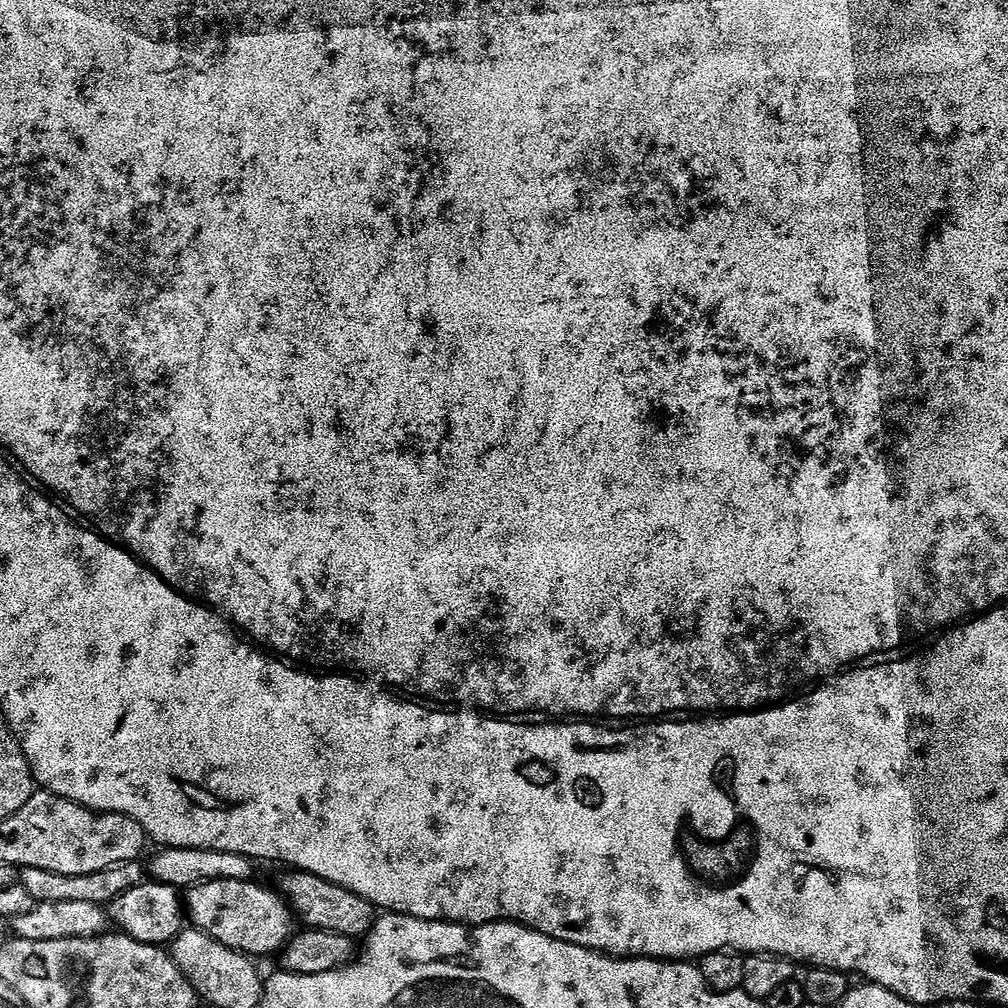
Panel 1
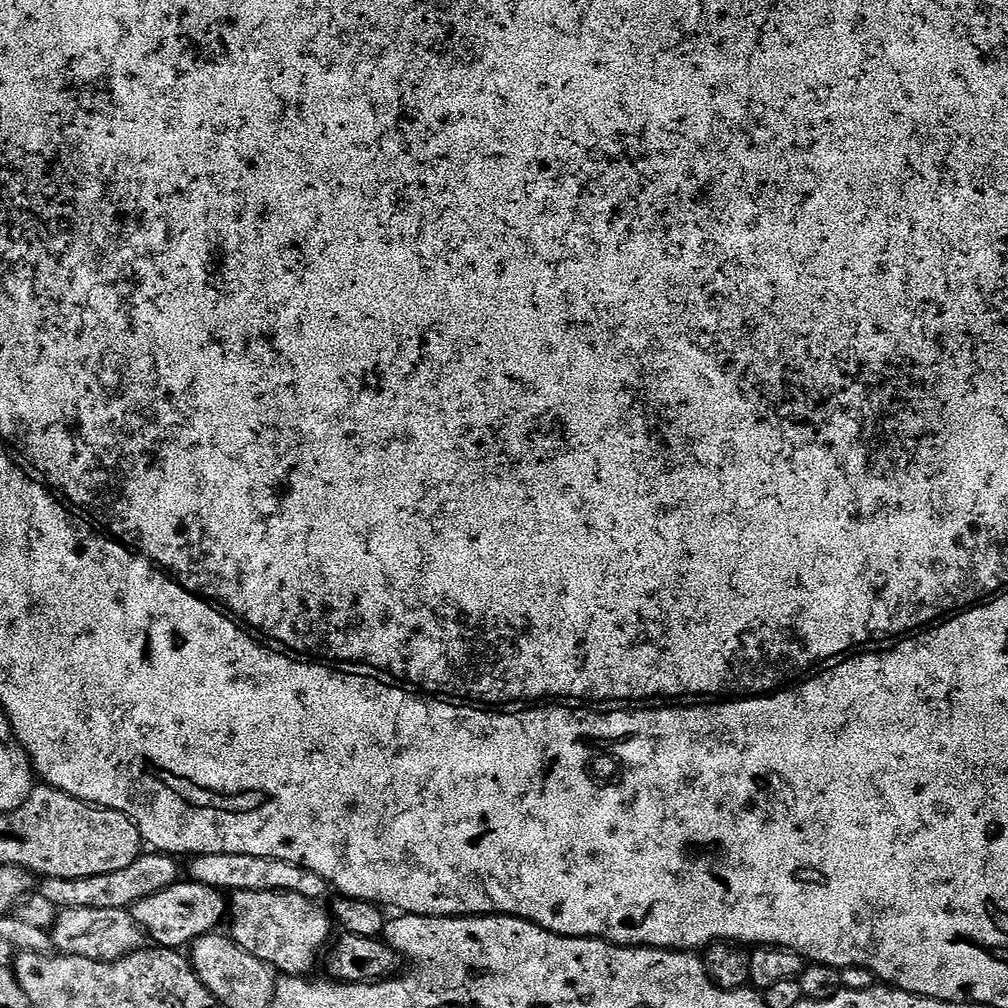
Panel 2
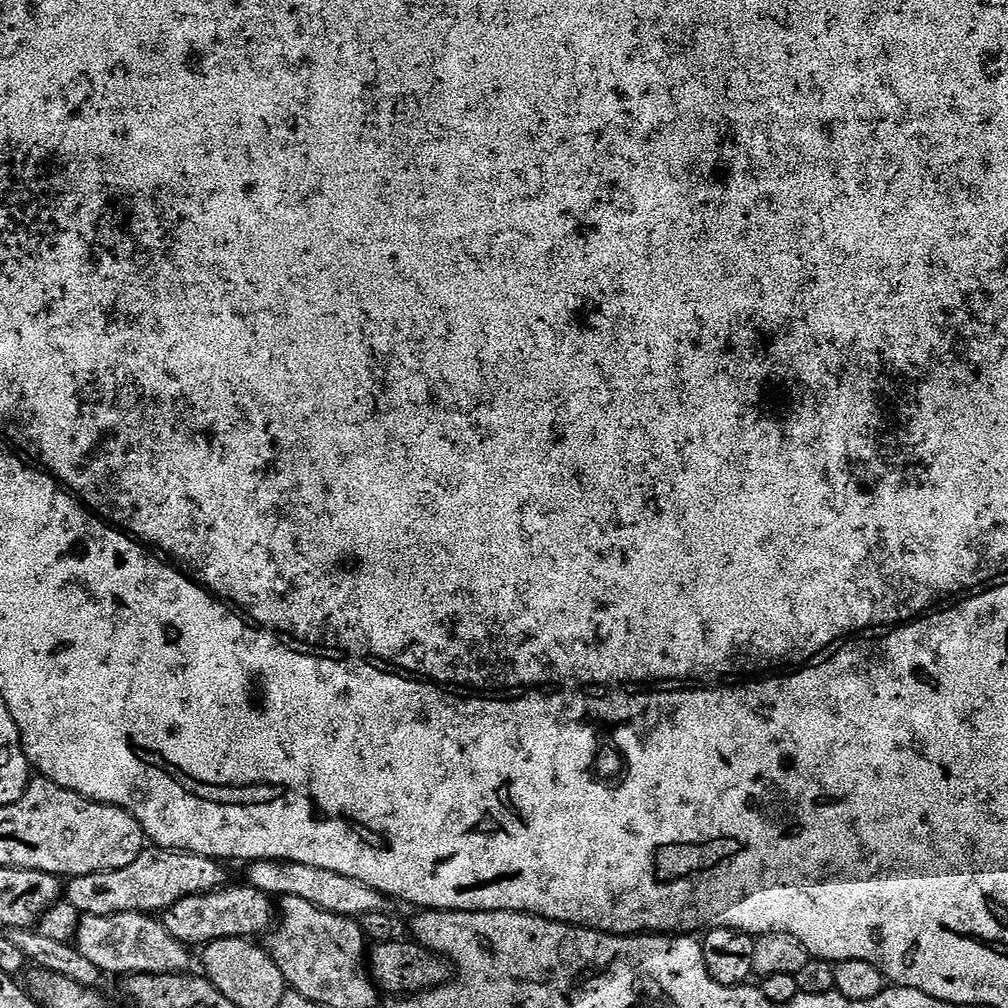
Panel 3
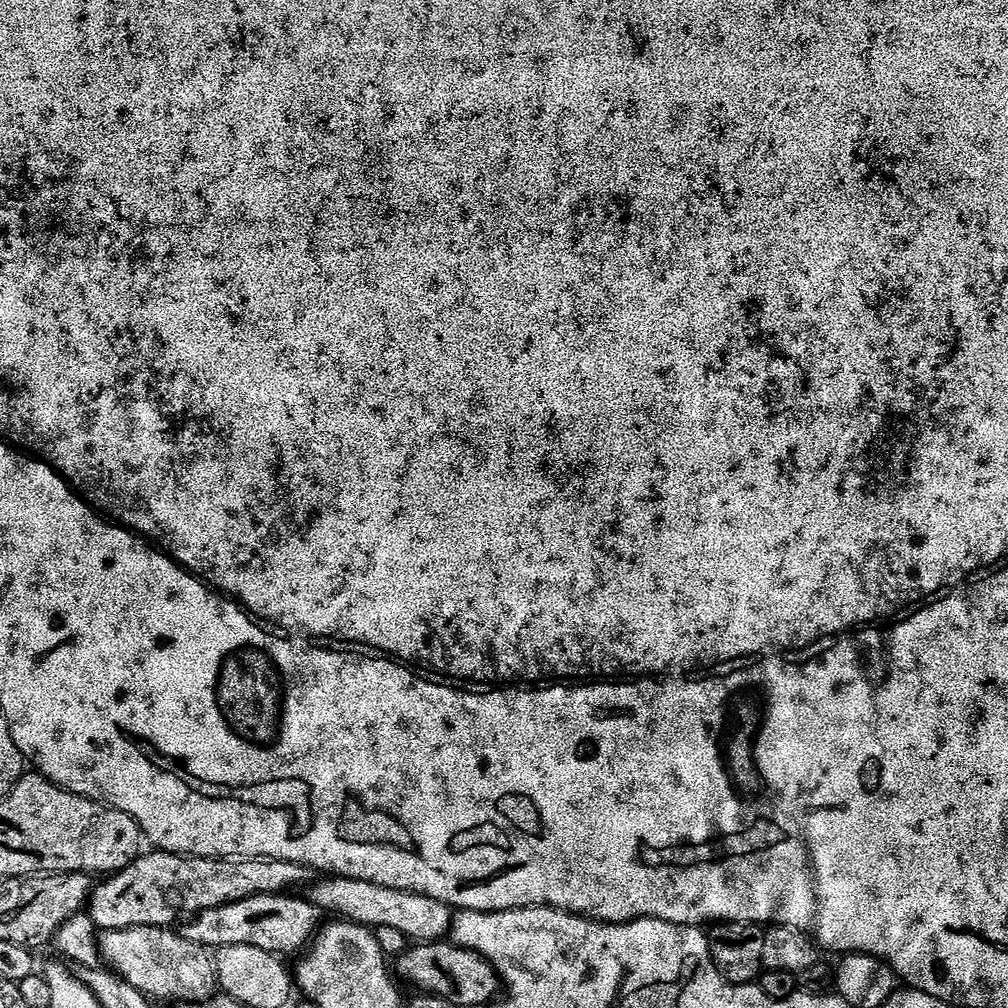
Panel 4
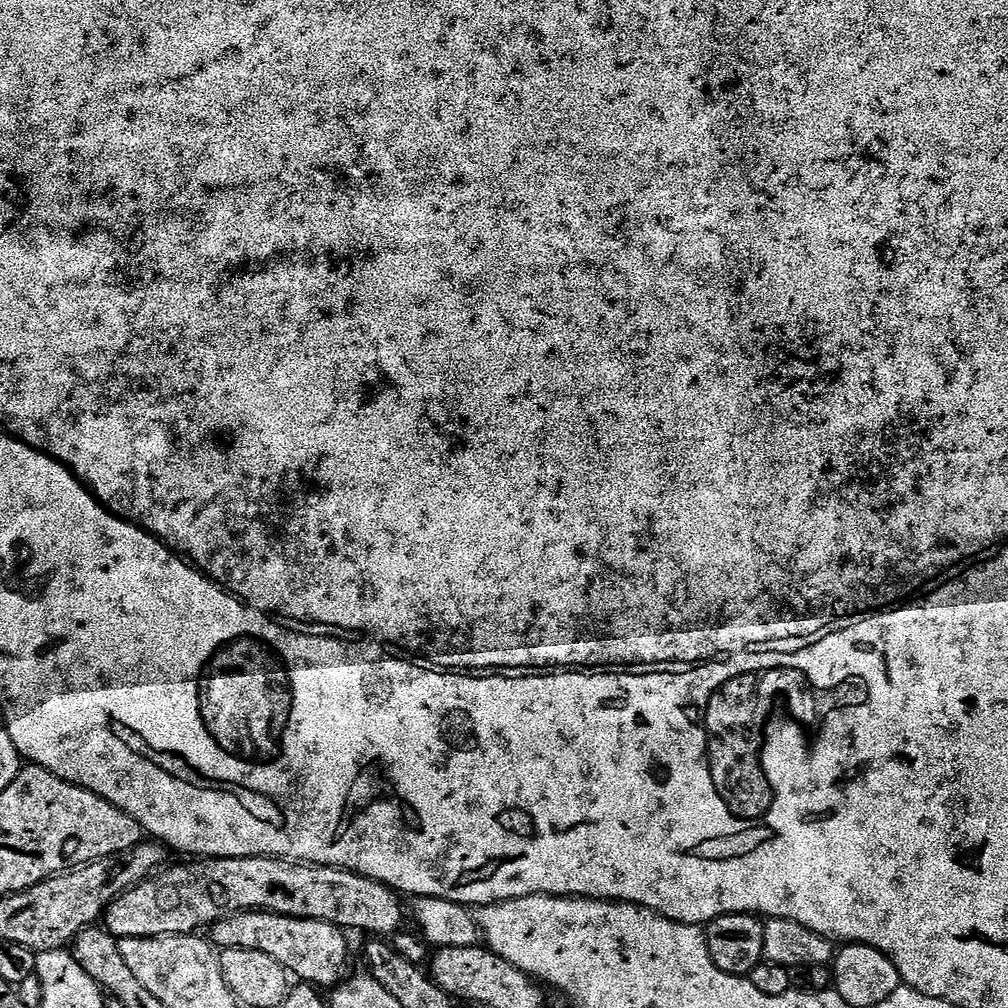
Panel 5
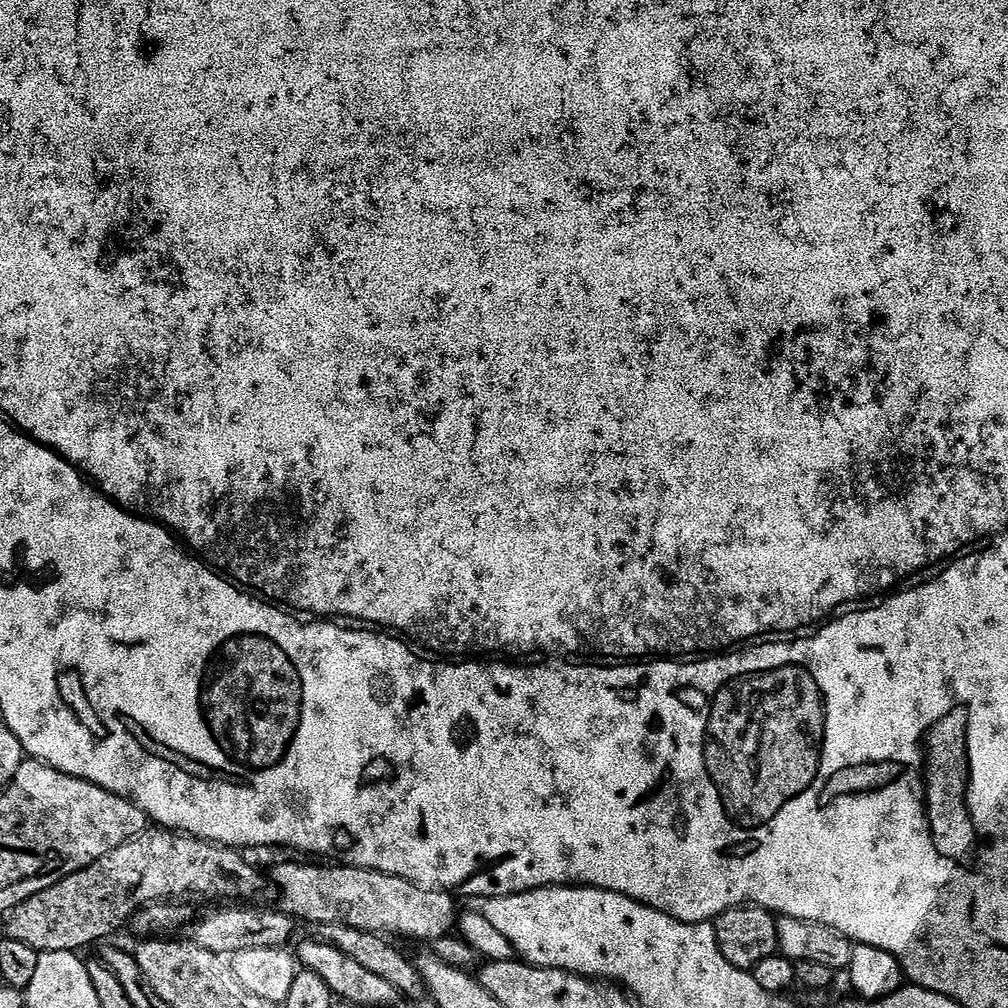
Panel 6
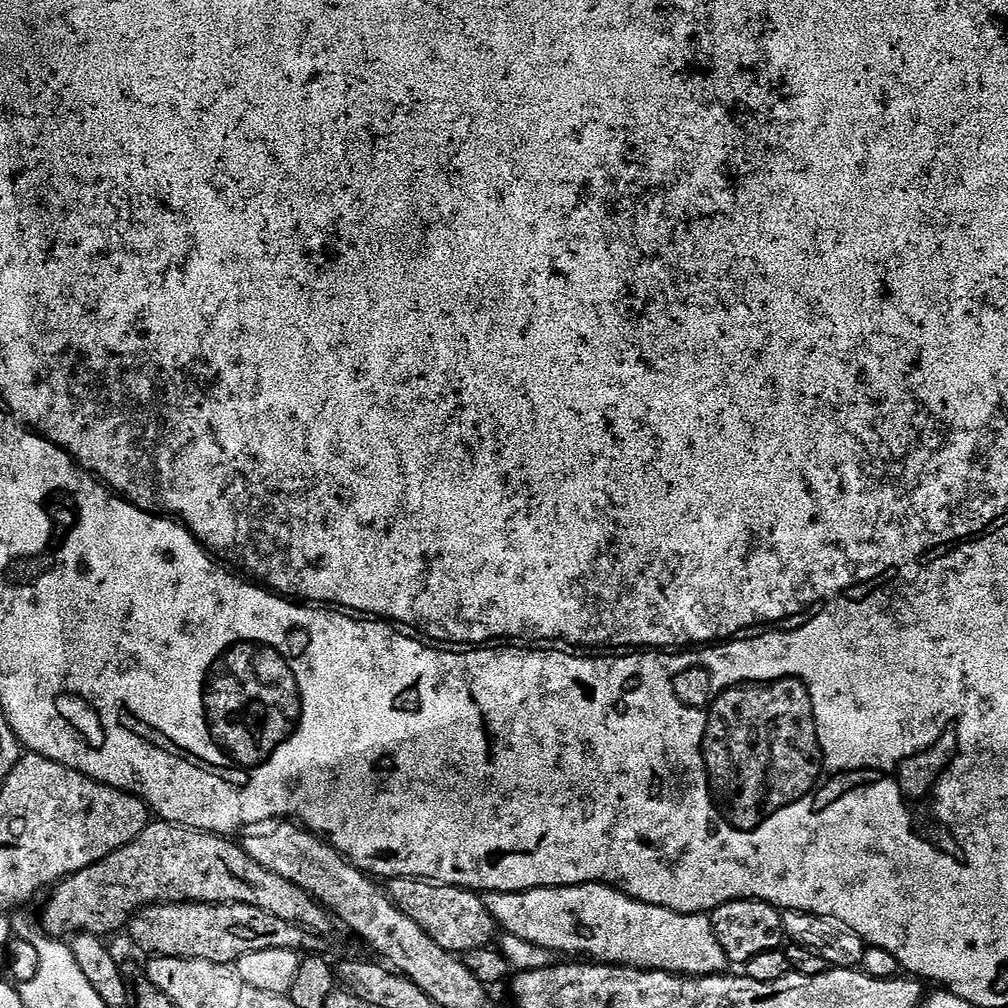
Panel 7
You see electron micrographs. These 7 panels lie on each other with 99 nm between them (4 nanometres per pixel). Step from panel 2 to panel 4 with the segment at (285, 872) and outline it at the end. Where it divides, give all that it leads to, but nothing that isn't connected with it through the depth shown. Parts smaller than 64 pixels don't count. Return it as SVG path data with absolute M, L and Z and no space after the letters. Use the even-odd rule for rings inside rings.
M328 876L313 883L306 892L321 913L337 912L341 921L361 924L373 930L390 926L406 934L410 942L427 942L445 939L452 930L453 909L429 896L406 890L394 890L390 886L378 886L374 882L362 882L345 876Z

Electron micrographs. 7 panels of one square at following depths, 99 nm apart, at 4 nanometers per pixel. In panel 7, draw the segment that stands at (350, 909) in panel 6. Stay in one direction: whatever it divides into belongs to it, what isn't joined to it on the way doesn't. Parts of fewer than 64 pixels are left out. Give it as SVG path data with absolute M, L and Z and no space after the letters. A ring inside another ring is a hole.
M398 876L387 881L386 891L410 922L418 922L418 926L448 952L463 954L475 948L489 947L497 935L497 922L490 910L486 910L483 899L467 888Z

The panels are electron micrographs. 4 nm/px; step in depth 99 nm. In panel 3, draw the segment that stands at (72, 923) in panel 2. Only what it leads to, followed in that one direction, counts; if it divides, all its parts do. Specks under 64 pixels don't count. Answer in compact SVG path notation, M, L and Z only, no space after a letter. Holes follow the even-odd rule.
M127 912L110 916L81 916L80 925L74 941L76 949L94 966L98 966L101 974L108 972L112 976L161 976L170 974L178 976L189 971L192 956L189 949L174 939L163 923L155 915L143 912Z

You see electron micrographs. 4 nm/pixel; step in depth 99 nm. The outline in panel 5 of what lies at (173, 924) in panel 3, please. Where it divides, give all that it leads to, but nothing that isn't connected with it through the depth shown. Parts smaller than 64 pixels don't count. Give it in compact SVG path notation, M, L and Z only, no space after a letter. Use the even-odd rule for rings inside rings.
M234 912L211 925L210 940L217 949L241 948L270 954L297 981L321 990L335 989L350 975L345 929L325 920L294 918L277 912Z

